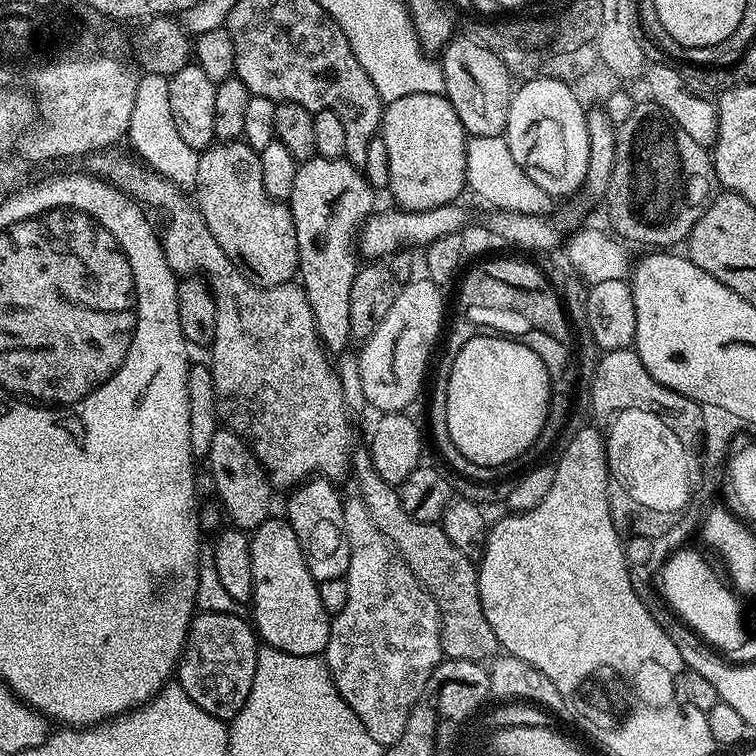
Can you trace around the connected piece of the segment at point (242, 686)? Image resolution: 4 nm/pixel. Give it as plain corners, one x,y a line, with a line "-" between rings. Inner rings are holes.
200,610
188,627
188,637
174,676
182,690
186,690
206,714
230,722
238,710
246,706
246,698
250,698
259,653
255,627
243,615

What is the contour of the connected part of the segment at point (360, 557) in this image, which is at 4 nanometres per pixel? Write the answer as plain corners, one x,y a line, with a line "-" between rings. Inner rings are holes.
347,497
344,500
343,520
346,526
347,541
350,542
350,566
347,568
347,574
344,577
347,582
346,607
331,619
327,646
324,651
324,661
340,697
354,710
354,714
358,715
359,721
366,728
367,736
373,738
374,742
378,742
379,745
389,748
402,736
406,728
406,722
409,720
409,714
412,712
413,706
417,704
422,690
425,689
425,684
429,681
430,674
434,672
440,661
444,658
441,650
440,615
438,614
437,603
434,602
433,596
418,582
417,576
410,570
405,560
397,554
389,539
382,534
381,528
374,522
369,508
366,507
363,497

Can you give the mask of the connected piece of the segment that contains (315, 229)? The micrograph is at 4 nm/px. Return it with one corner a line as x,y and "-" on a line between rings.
313,156
303,161
294,174
294,194
290,201
294,230
298,234
298,280
302,285
306,298
310,302
310,310
314,314
314,326
320,335
325,349
332,354
340,354
349,347
348,340
353,339
350,330
350,286
354,286
354,278
358,267
358,233
360,225
372,215
374,190
368,185
363,171
353,166
346,159
322,158

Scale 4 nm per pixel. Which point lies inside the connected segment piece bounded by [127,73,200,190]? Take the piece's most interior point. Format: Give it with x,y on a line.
152,133

